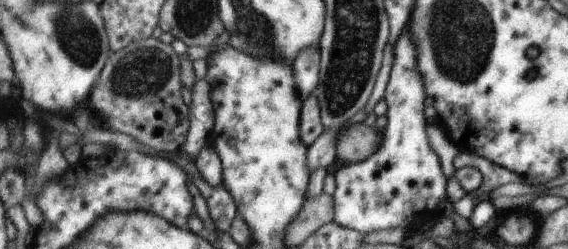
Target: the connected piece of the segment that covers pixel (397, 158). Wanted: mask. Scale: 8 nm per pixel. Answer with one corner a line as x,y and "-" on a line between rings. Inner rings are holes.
409,25
401,31
399,41
393,49
393,65
389,73
384,90
383,99
386,101
386,126
380,131
381,145
378,150
363,160
354,164
342,164
334,173
335,187
332,195
333,215
332,221
340,226
354,229
360,232
371,233
373,230
389,228
409,227
409,207
411,217
415,221
426,223
427,219
427,183
429,183
429,217
439,219
441,214
437,211
439,201
445,197
445,177
441,173
441,165
437,155
427,145
427,133
425,133
425,119
423,119
423,101
425,91
421,85
421,77
417,71
417,53
415,43

